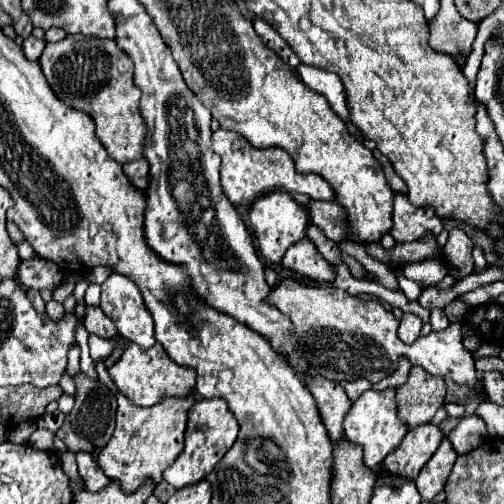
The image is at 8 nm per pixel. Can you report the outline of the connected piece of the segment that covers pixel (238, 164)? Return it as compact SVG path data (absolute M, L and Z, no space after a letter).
M217 129L213 133L213 151L221 157L221 187L233 205L249 207L253 203L253 199L257 199L257 195L263 195L263 193L269 193L275 189L305 193L311 199L319 199L319 201L335 199L333 191L325 179L321 179L315 173L309 173L309 175L297 173L289 153L285 153L279 147L255 149L239 133L233 133L227 129Z

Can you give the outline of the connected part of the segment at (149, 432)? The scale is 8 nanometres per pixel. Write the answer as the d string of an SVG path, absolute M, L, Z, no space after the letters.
M117 395L117 429L111 441L98 455L100 465L109 479L115 479L125 493L135 493L145 481L159 485L163 471L173 463L183 449L183 435L187 423L187 411L193 407L195 397L189 399L165 399L153 407L137 407L125 395Z

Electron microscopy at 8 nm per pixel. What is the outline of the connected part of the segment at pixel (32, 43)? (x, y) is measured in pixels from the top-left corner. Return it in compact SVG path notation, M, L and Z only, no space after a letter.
M33 35L23 41L23 53L25 53L25 57L31 59L31 61L37 61L37 59L41 57L43 47L45 47L45 41L43 41L43 39L35 39Z

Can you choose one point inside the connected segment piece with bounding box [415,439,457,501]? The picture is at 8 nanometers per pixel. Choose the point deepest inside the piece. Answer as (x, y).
(431, 480)

